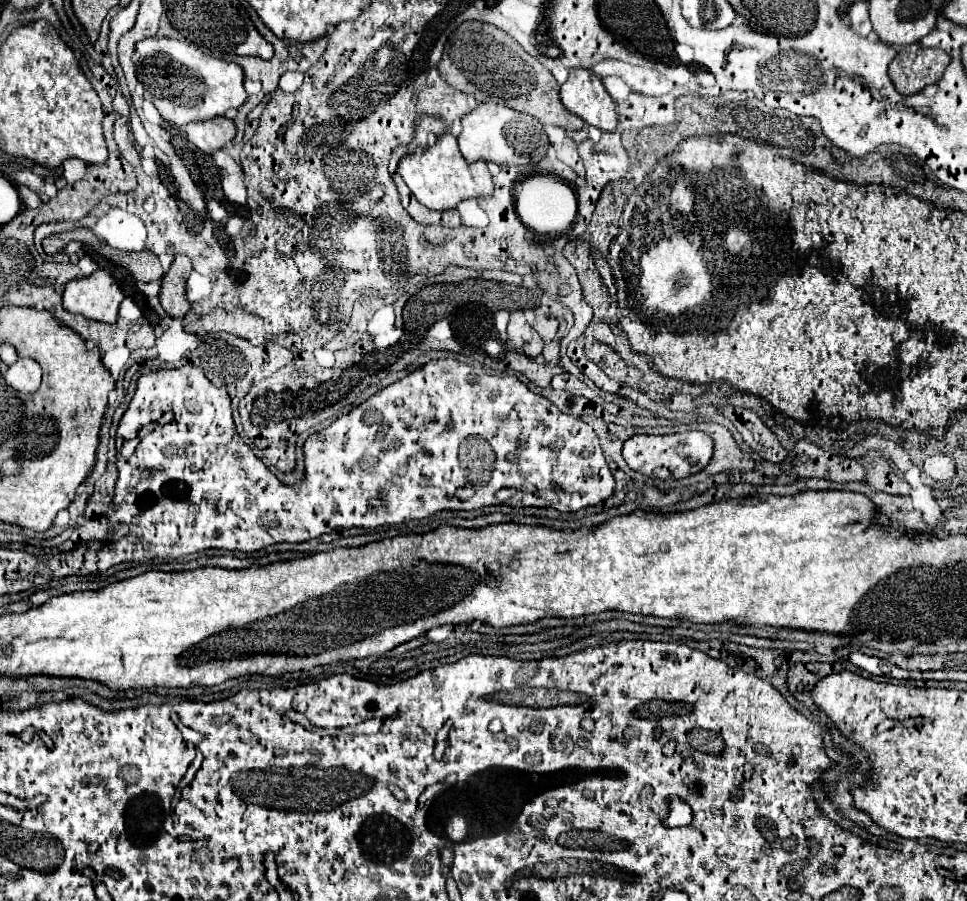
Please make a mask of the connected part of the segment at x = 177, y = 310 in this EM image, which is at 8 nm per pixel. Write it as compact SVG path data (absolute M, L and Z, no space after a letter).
M176 256L170 270L162 278L160 304L170 318L184 318L190 310L190 302L186 300L184 284L192 272L192 264L186 256Z

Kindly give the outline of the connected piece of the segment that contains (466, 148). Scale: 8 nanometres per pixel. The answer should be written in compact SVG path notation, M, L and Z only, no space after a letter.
M480 104L476 110L462 118L462 134L458 136L458 146L466 162L494 162L502 166L534 166L538 164L550 146L544 124L528 114L514 112L506 106Z

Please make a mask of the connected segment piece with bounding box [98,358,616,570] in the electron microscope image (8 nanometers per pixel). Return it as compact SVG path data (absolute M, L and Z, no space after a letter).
M446 358L446 360L432 360L426 366L422 366L420 370L414 370L412 374L404 376L402 380L390 384L388 388L382 388L378 394L374 394L372 398L368 398L364 404L360 404L356 410L352 410L350 414L338 418L334 424L330 424L326 430L312 434L306 444L304 444L304 464L306 464L306 474L308 480L304 480L302 484L296 486L286 486L282 484L272 472L270 468L264 468L264 464L254 456L254 452L248 448L248 444L242 442L242 438L236 432L234 420L232 420L232 406L230 406L230 396L224 388L214 386L200 368L196 366L182 366L176 370L156 370L156 372L148 372L142 374L137 381L135 394L129 404L126 414L124 414L118 423L116 431L116 449L118 454L122 452L124 442L132 440L138 436L138 432L152 422L160 422L162 416L172 416L170 422L166 424L156 424L156 428L152 432L148 432L136 446L134 454L124 459L118 456L116 466L118 469L118 479L116 482L116 496L112 498L112 505L121 506L121 510L112 510L109 512L110 520L122 521L129 527L129 534L126 538L122 538L120 542L112 542L114 546L102 546L98 550L99 557L104 550L104 570L118 564L118 562L126 562L132 558L180 558L180 556L188 556L200 550L208 550L208 548L222 548L222 550L232 550L232 552L258 552L270 544L280 544L280 542L306 542L312 538L318 538L322 534L328 534L332 530L338 528L378 528L384 524L400 524L400 522L408 522L408 520L422 520L428 516L434 516L436 512L442 510L480 510L484 506L496 506L496 504L508 504L512 508L554 508L558 512L578 512L582 508L588 506L598 506L604 500L608 500L614 494L616 482L614 476L608 468L608 462L602 454L598 436L594 434L594 430L582 422L576 416L564 414L560 412L550 400L546 400L540 394L534 394L532 390L528 390L526 384L522 384L514 374L500 374L500 376L492 376L492 374L484 374L478 368Z

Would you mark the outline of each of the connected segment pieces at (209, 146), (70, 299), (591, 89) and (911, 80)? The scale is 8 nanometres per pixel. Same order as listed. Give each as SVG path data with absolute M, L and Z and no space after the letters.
M214 118L206 122L192 122L186 126L186 136L204 154L220 150L234 140L234 122L230 118Z
M96 270L88 278L70 280L62 296L62 308L70 314L80 314L88 320L114 324L118 306L124 300L116 280L106 270Z
M572 68L568 80L560 88L560 100L586 124L608 132L616 128L616 104L594 72L586 68Z
M920 48L918 52L898 52L888 66L888 76L902 96L918 94L924 86L936 84L950 56L940 48Z

